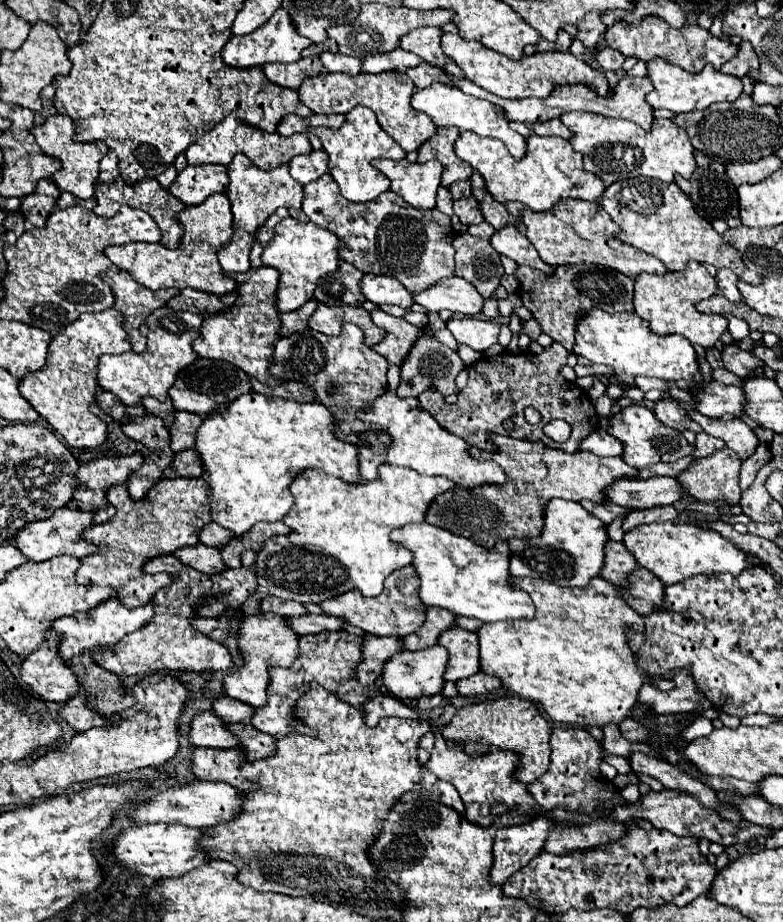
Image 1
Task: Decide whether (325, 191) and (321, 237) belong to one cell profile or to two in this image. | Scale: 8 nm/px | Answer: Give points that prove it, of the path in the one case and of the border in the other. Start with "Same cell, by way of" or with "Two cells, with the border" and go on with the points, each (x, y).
Two cells, with the border (306, 219), (314, 222), (317, 226), (328, 228), (333, 234), (337, 235), (341, 243), (340, 257), (342, 261)

